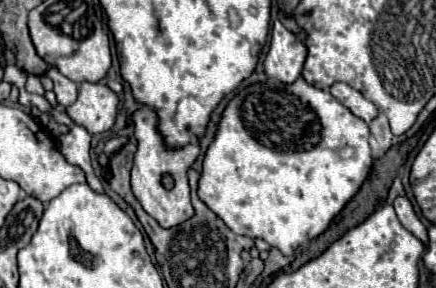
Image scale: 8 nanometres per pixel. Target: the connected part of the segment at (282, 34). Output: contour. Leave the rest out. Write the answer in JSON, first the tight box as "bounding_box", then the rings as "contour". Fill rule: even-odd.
{"bounding_box":[264,19,307,83],"contour":[[[277,19],[271,29],[271,45],[264,60],[264,71],[267,77],[275,77],[281,83],[293,83],[303,69],[307,57],[307,47],[285,29]]]}

